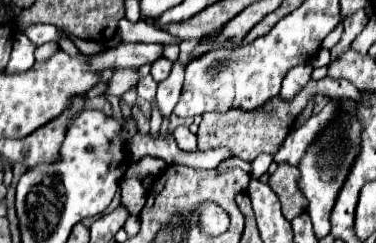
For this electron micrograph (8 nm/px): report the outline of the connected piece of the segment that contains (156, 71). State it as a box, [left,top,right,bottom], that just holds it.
[152,57,172,83]

